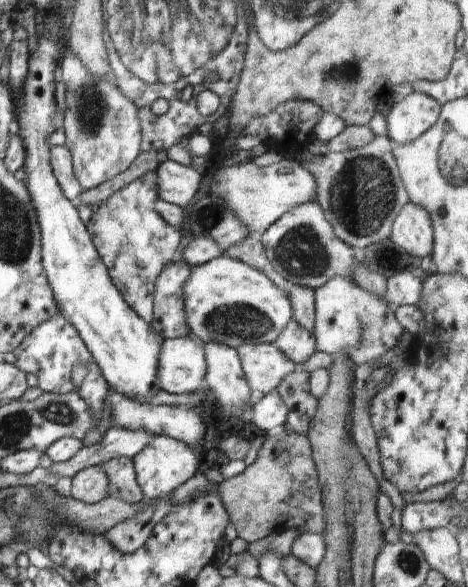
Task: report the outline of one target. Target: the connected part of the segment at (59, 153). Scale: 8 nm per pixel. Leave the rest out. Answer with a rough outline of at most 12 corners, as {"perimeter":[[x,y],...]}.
{"perimeter":[[50,146],[50,163],[62,193],[74,207],[83,189],[67,146]]}

